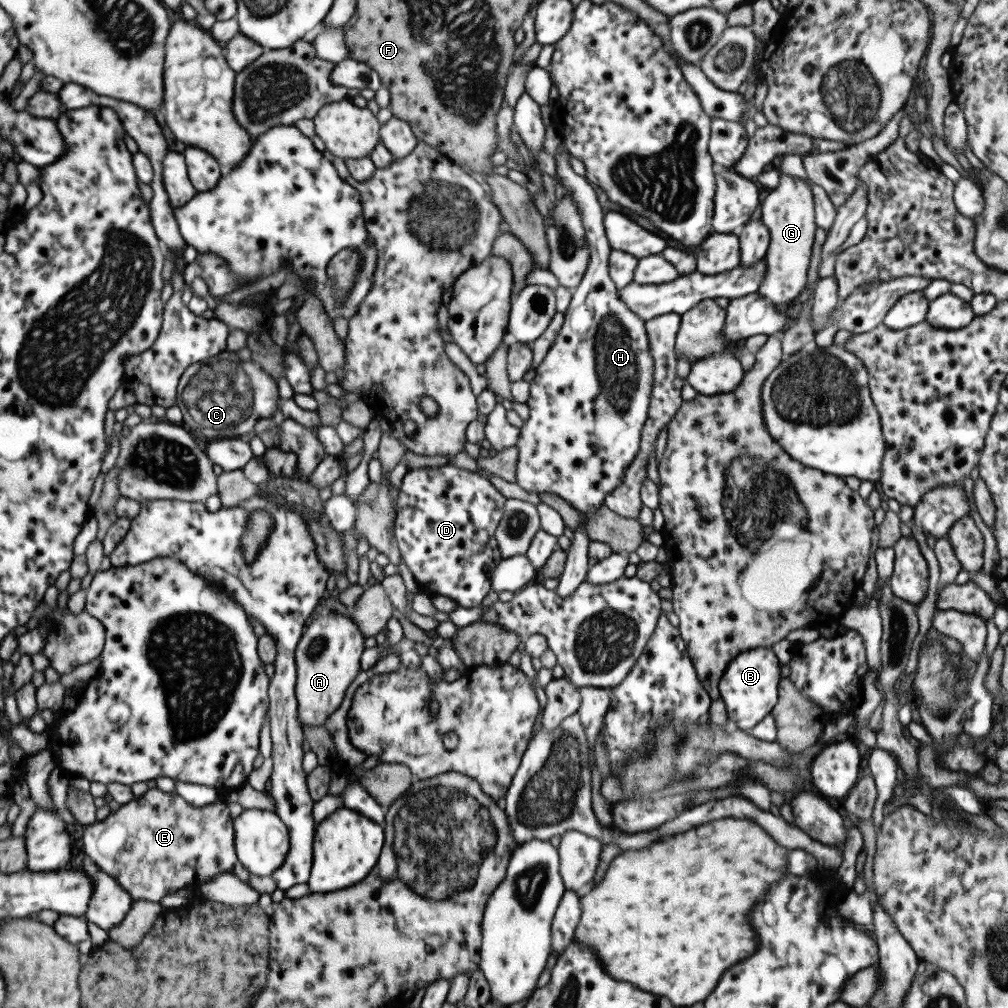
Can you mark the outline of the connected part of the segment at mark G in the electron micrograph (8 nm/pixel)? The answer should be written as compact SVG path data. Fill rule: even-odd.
M782 171L779 176L778 188L772 189L759 206L758 214L770 232L770 245L765 254L767 273L756 293L764 295L766 300L770 300L778 308L789 309L806 289L810 255L818 226L815 223L814 196L810 186L804 180L782 174Z

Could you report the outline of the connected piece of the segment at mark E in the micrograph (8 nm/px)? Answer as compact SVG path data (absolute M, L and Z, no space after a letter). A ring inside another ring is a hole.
M151 788L140 797L110 813L104 820L84 825L79 831L79 840L85 854L89 856L106 874L113 876L117 883L133 900L160 902L171 892L183 886L194 886L214 878L215 874L231 872L238 880L248 884L252 874L238 860L235 851L235 832L233 818L230 816L227 801L219 800L206 806L195 807L188 804L182 796L173 792L162 792Z

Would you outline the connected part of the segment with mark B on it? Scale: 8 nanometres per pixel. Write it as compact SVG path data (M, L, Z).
M759 647L738 654L718 684L718 694L726 705L728 724L748 732L771 715L779 697L780 680L781 663L772 649Z

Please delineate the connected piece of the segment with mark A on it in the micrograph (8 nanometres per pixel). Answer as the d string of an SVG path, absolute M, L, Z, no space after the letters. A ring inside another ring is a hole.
M346 609L335 615L319 616L306 626L295 651L295 696L300 728L324 726L326 718L336 712L344 700L348 686L360 674L364 644L365 634L362 634L357 622L348 615Z

